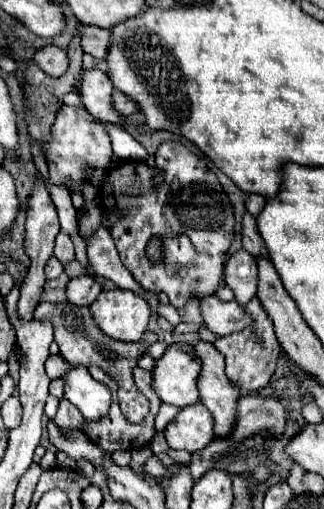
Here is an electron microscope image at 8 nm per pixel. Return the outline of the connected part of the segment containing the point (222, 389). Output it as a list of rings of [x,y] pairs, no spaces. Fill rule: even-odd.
[[[205,341],[195,345],[197,359],[201,363],[201,373],[197,379],[197,389],[201,403],[213,415],[213,427],[217,437],[225,437],[231,431],[231,421],[235,421],[235,403],[239,399],[239,391],[229,383],[223,367],[223,355]]]

